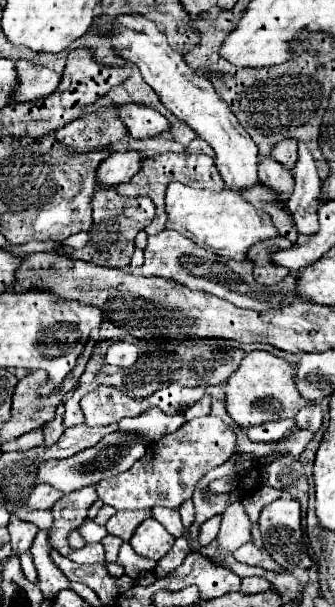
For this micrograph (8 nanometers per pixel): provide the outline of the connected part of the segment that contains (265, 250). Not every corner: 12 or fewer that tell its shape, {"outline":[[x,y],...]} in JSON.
{"outline":[[285,237],[260,241],[248,251],[254,265],[270,263],[276,249],[293,244]]}

